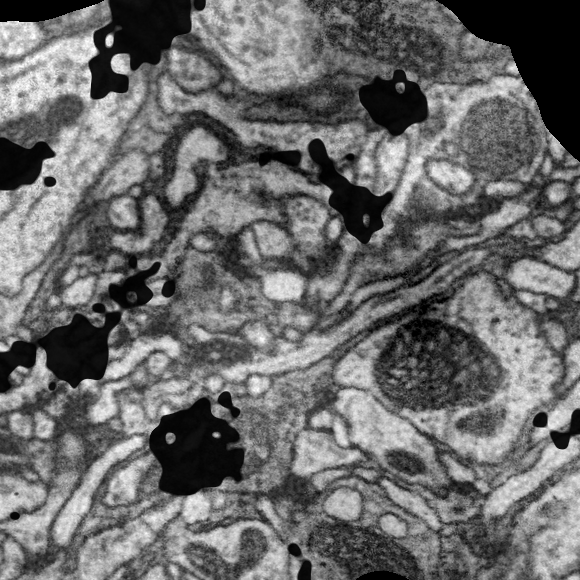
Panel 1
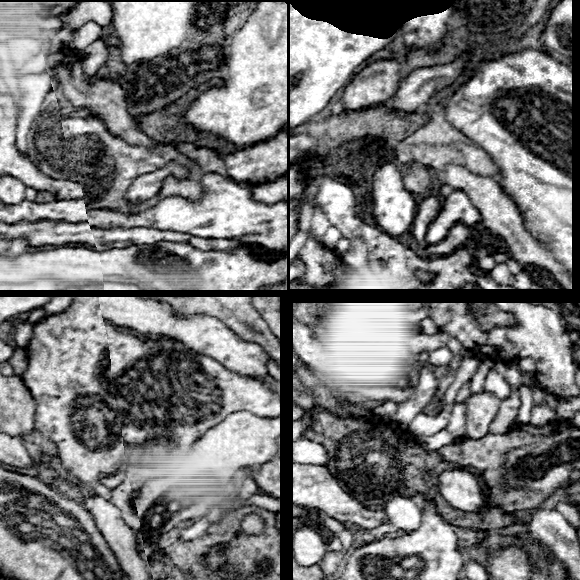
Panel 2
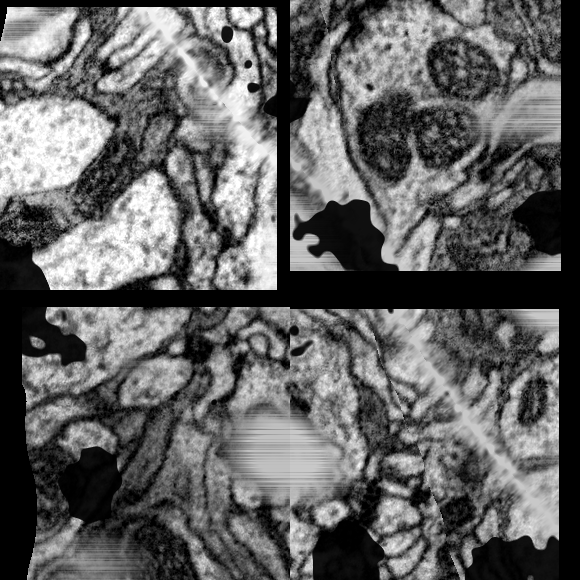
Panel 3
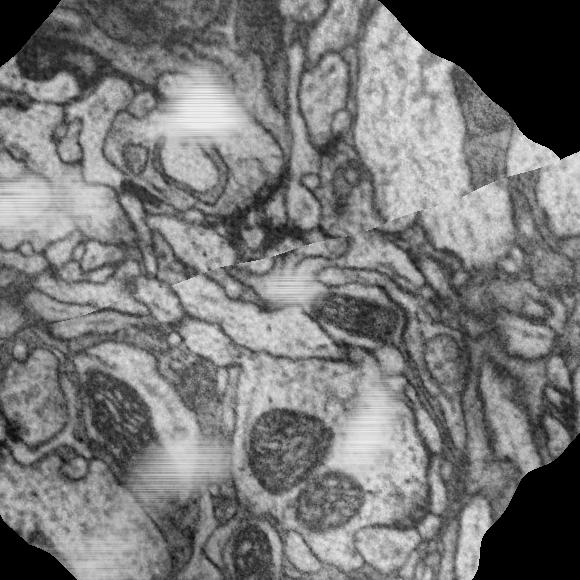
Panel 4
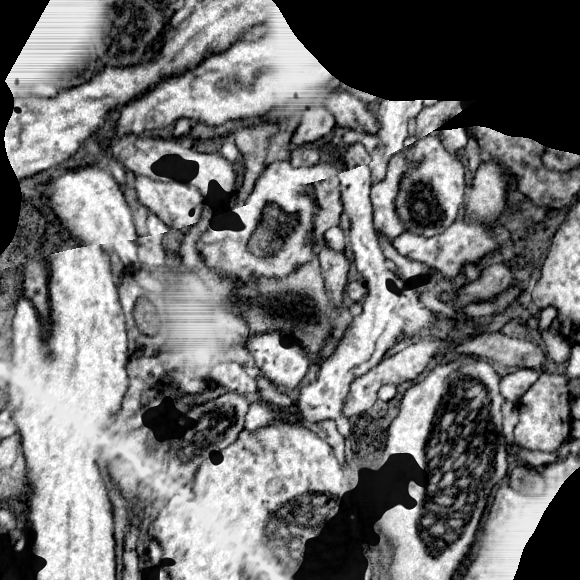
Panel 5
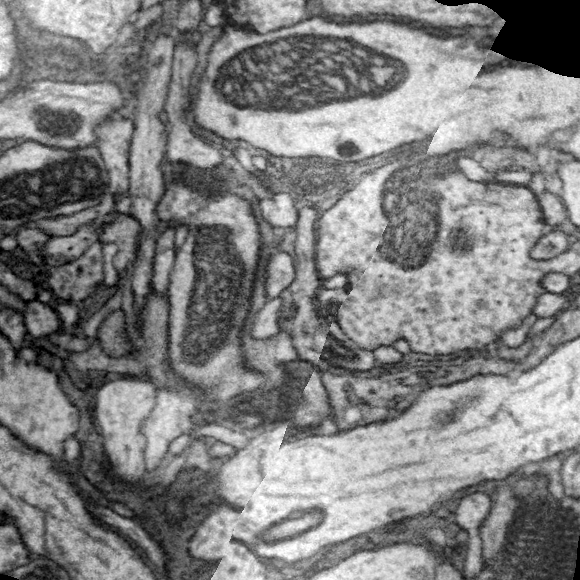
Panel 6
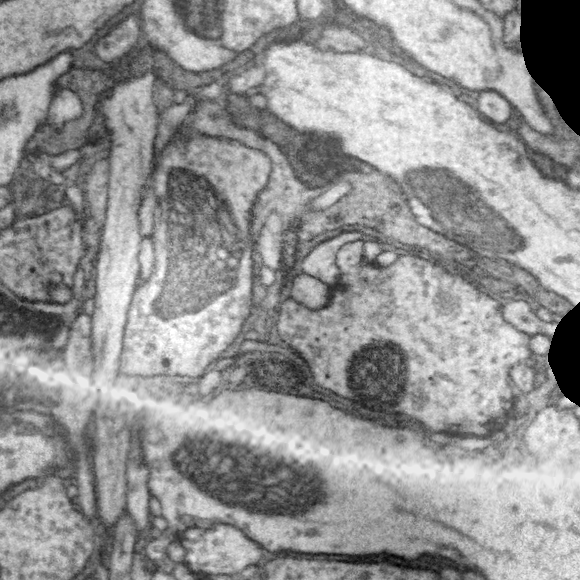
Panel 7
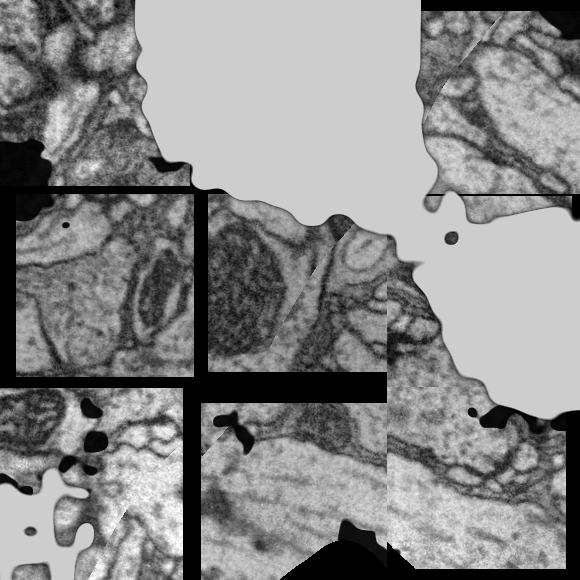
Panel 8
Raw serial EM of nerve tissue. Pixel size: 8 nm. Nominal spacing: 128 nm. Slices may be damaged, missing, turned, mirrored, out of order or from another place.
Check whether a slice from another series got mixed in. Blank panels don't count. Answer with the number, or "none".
none

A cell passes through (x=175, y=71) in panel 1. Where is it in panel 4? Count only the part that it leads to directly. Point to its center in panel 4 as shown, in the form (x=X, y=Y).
(x=324, y=90)

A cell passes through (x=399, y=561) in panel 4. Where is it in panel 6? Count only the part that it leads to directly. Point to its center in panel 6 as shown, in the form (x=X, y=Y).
(x=552, y=244)

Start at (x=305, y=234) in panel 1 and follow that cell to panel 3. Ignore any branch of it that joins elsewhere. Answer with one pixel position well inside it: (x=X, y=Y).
(x=261, y=344)

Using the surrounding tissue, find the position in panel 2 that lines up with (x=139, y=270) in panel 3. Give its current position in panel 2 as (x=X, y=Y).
(x=268, y=117)

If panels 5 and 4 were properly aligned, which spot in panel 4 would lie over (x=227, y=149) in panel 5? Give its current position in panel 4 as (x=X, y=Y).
(x=246, y=73)

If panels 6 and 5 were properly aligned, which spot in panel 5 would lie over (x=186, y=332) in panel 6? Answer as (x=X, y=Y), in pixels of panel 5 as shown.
(x=240, y=274)

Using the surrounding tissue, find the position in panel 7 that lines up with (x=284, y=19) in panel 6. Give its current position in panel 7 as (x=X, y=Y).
(x=228, y=529)

